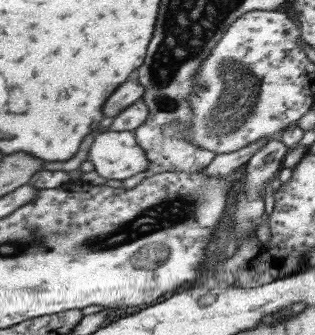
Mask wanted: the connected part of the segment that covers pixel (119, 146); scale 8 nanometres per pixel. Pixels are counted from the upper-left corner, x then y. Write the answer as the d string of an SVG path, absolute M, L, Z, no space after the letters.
M112 131L96 136L90 154L97 174L108 180L126 180L140 172L147 172L149 160L140 146L135 131Z

